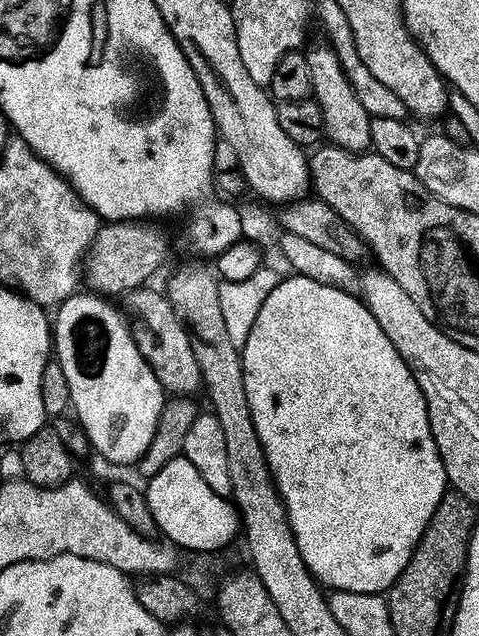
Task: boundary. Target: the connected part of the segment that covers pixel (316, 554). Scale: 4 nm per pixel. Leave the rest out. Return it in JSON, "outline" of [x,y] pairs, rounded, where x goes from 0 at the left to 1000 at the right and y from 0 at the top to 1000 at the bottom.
{"outline":[[[624,434],[587,436],[572,459],[555,465],[547,484],[539,484],[530,516],[522,516],[522,528],[514,528],[514,541],[505,546],[505,568],[522,654],[530,660],[539,692],[551,706],[568,756],[574,758],[578,770],[585,772],[585,783],[593,788],[601,821],[610,825],[622,868],[630,868],[630,881],[639,893],[670,923],[693,931],[720,928],[739,932],[791,934],[808,929],[812,921],[827,917],[827,907],[848,893],[898,811],[906,811],[906,799],[914,799],[914,786],[923,786],[931,769],[927,731],[914,717],[906,686],[898,679],[889,629],[856,579],[843,571],[823,541],[814,541],[806,522],[797,522],[789,503],[781,503],[777,492],[743,462],[727,462],[720,456],[664,447],[664,440]]]}

